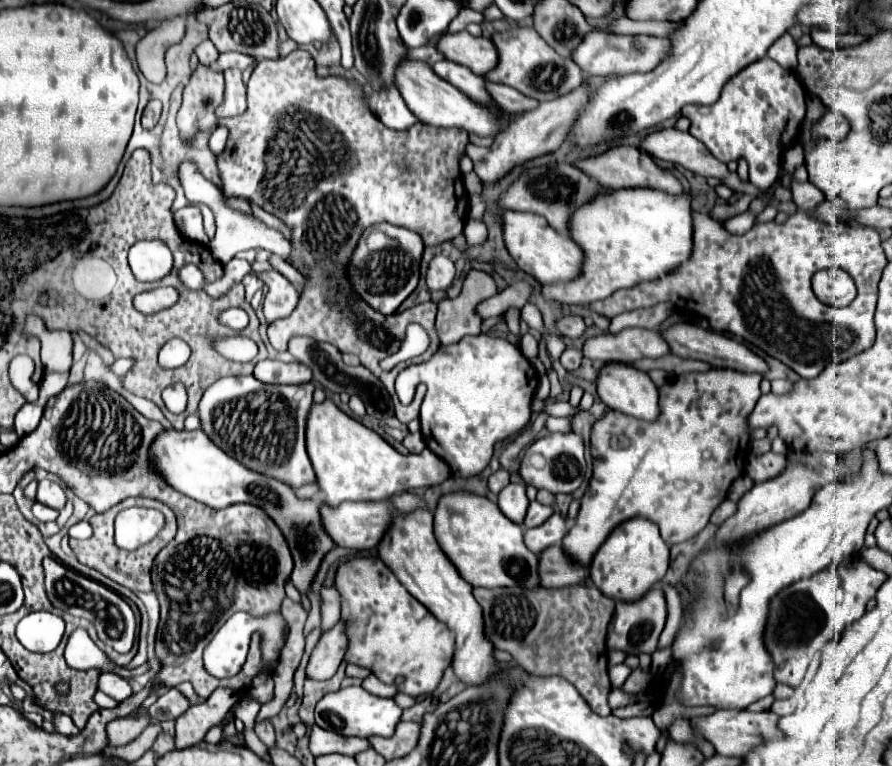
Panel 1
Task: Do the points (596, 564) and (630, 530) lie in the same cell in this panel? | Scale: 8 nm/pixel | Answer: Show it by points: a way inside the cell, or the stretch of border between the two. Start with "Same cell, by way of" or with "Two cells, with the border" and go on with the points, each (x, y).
Same cell, by way of (597, 561), (624, 562), (645, 536)

